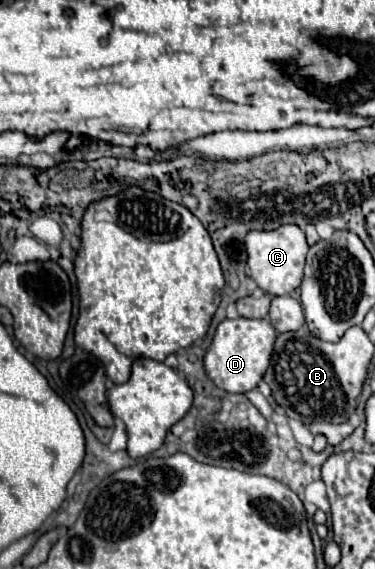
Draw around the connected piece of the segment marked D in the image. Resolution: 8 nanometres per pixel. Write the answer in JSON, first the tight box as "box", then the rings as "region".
{"box":[203,318,275,394],"region":[[[225,318],[215,334],[213,342],[209,344],[205,356],[203,356],[203,366],[207,376],[213,380],[213,384],[225,392],[231,394],[241,394],[257,388],[261,382],[263,372],[269,366],[271,352],[273,352],[273,342],[275,342],[275,328],[269,324],[267,318],[237,318],[229,320]]]}

